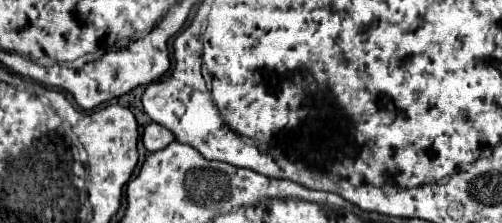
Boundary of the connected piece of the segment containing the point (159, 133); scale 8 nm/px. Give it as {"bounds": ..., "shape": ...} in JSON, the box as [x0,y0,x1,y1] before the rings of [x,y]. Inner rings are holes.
{"bounds":[142,123,174,153],"shape":[[[150,123],[150,125],[144,127],[142,143],[144,143],[144,147],[146,147],[148,151],[152,151],[152,153],[168,147],[172,141],[174,141],[174,135],[172,135],[166,127],[162,127],[162,125],[158,125],[158,123]]]}

